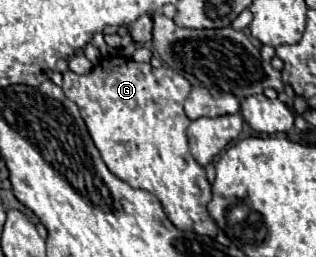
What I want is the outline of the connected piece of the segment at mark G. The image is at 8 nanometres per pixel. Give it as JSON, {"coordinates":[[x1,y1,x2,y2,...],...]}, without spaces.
{"coordinates":[[117,55,101,59,87,75,65,71,61,89,67,99,77,103,81,117,89,129,89,135,113,175,117,175,131,187,147,189,149,193,153,193,161,201,167,219,175,227,209,237,217,235,219,229,207,213,207,203,211,201,211,185,205,177,205,169,193,159,187,145,189,119,183,111,183,103,191,91,191,83,183,75,175,73,167,65,155,69,149,63,137,63,133,59]]}

